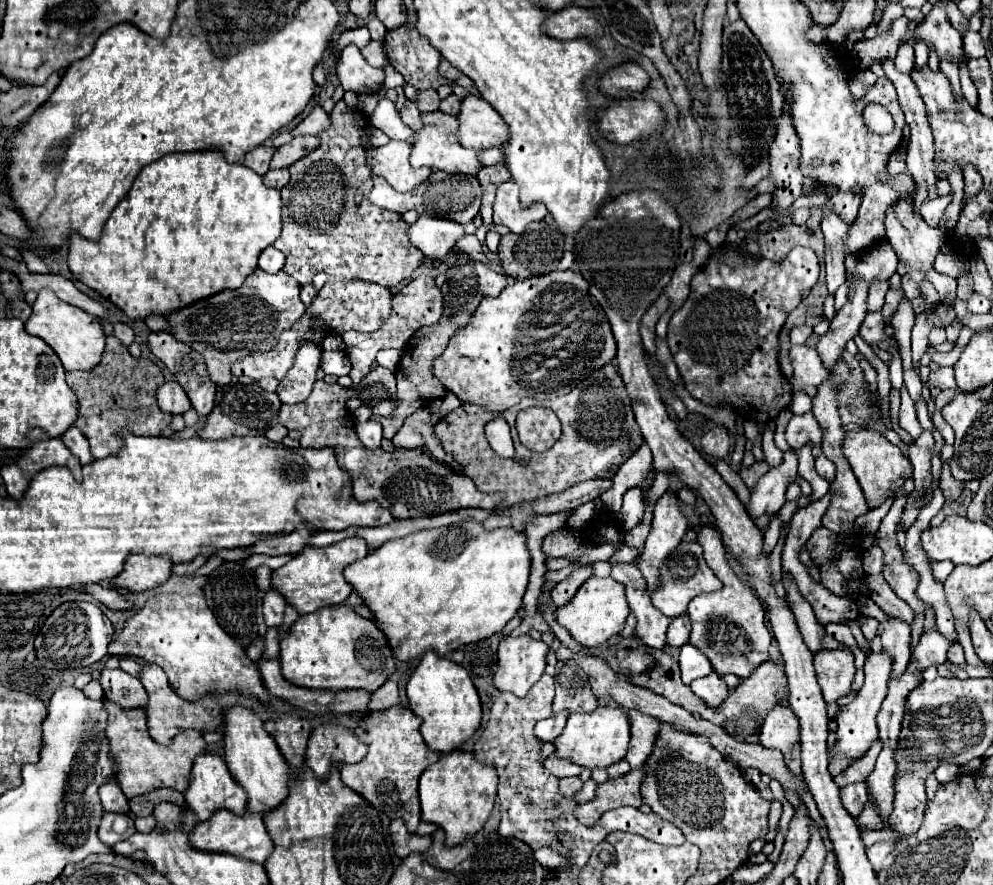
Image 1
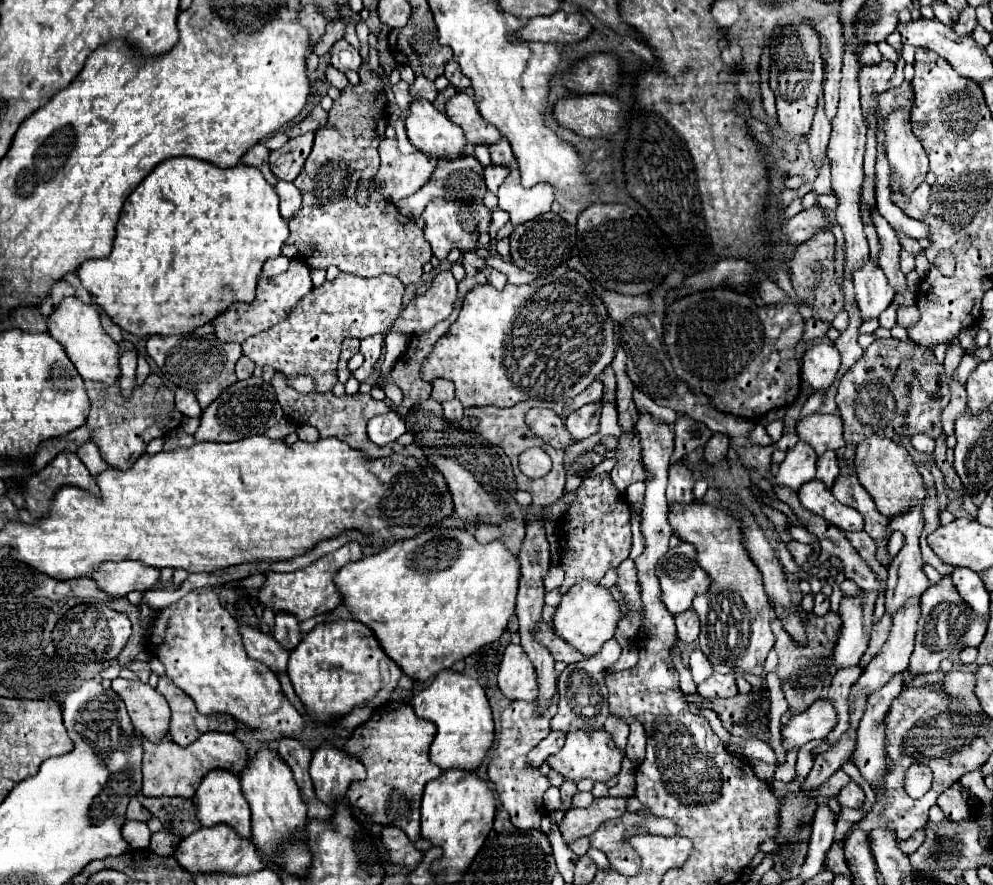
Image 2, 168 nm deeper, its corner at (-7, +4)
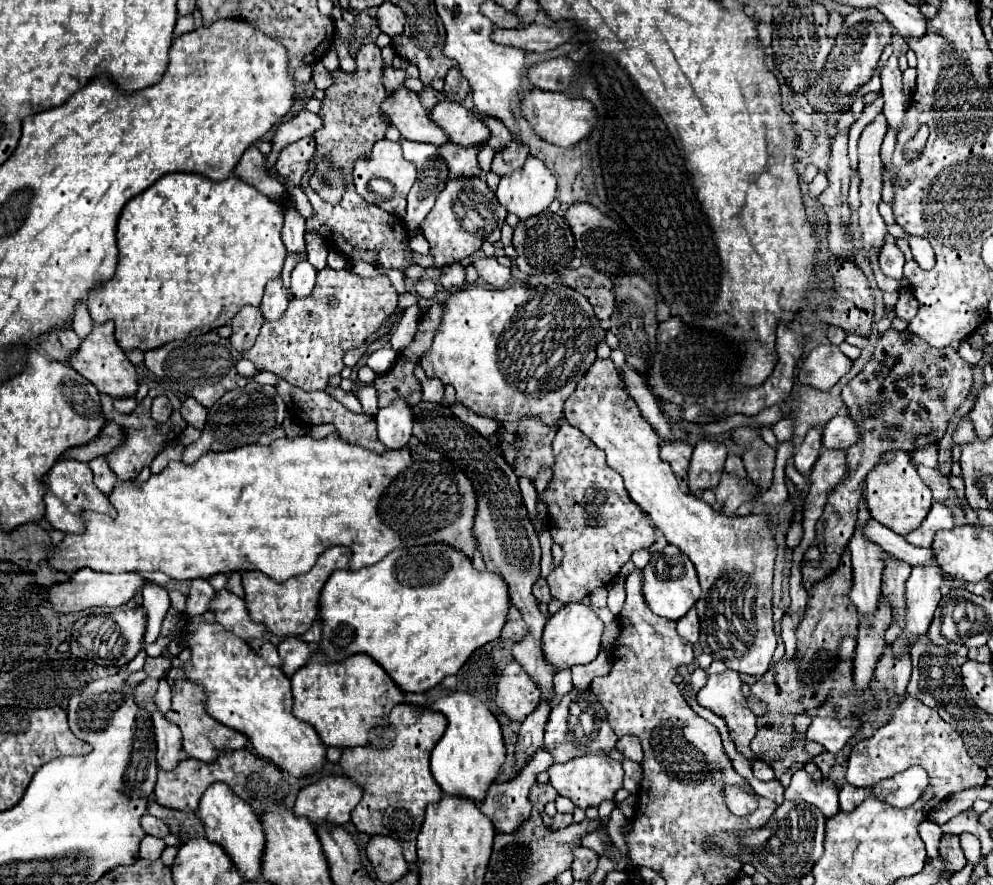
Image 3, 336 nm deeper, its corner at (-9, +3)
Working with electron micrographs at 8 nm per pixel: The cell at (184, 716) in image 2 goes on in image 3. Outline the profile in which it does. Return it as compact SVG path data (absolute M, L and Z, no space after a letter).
M170 669L170 673L166 675L166 681L172 689L172 707L166 713L166 717L182 729L182 749L186 751L188 757L210 763L218 757L218 753L222 749L242 749L242 747L246 747L248 739L240 731L230 729L226 725L220 725L210 715L206 715L202 687L196 685L196 683L190 683L188 679L184 679L182 669Z

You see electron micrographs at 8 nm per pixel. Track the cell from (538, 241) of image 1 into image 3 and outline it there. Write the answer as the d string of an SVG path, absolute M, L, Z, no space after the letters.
M542 211L540 215L530 217L528 221L520 221L514 229L514 249L518 253L516 265L520 271L534 275L534 273L556 273L570 265L574 259L574 235L564 217Z

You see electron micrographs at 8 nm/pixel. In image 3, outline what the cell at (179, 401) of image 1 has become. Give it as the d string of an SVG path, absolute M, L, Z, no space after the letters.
M186 397L182 407L180 407L180 411L182 411L182 417L186 419L186 423L194 425L196 429L204 427L204 423L206 423L206 409L200 403L196 403L196 399Z

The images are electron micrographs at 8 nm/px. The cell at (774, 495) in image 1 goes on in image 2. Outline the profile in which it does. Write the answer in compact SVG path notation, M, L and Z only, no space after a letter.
M798 442L780 464L780 470L776 474L778 484L786 484L792 490L798 490L804 482L812 480L816 474L816 460L814 448L808 442Z

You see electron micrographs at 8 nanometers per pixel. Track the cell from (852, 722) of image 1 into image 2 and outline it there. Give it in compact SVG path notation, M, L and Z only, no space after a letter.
M912 598L910 602L906 602L906 606L902 606L902 610L898 610L894 614L894 624L888 632L888 640L886 644L880 648L880 652L870 660L870 664L866 666L864 674L858 678L858 682L852 686L852 694L856 692L866 692L872 694L874 690L880 690L894 674L904 672L910 660L910 654L914 650L914 638L916 638L916 630L918 630L918 618L920 618L920 598Z

